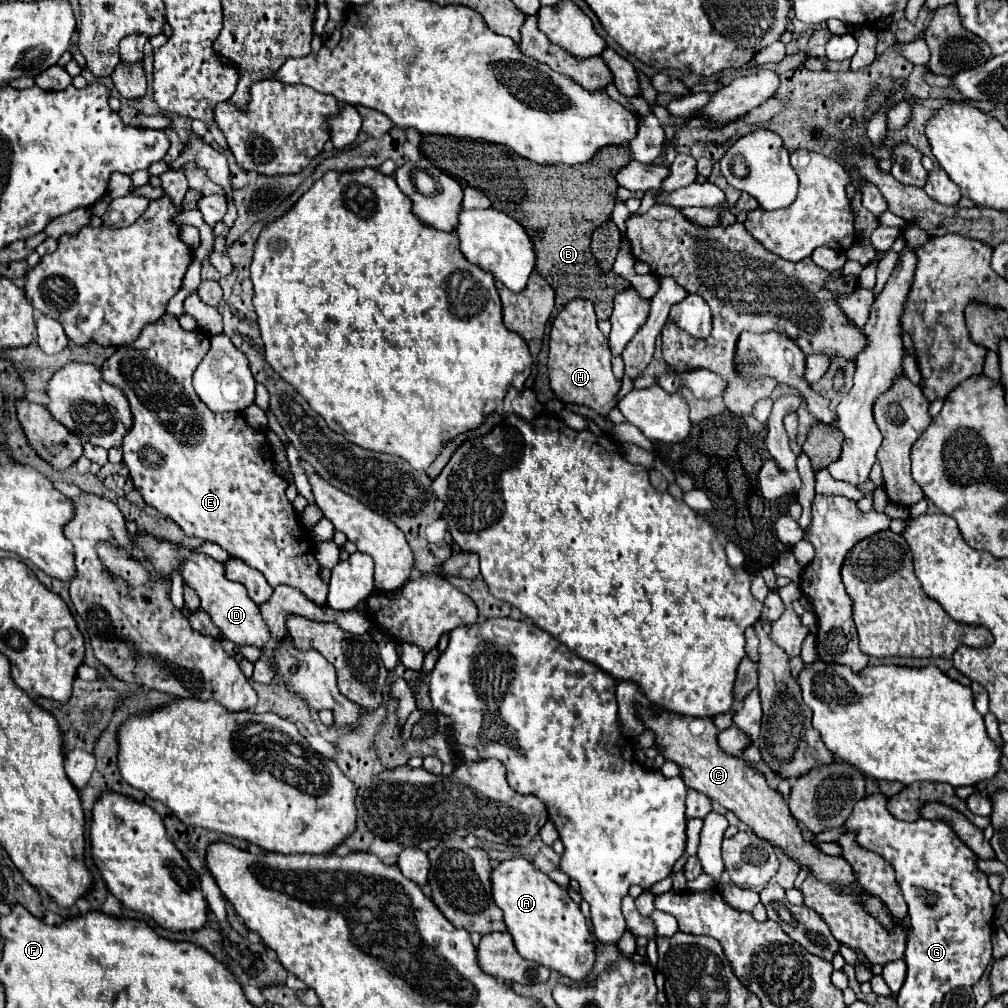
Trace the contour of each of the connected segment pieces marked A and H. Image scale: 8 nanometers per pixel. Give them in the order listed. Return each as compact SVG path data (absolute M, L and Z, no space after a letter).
M523 856L499 862L491 872L491 886L493 900L503 910L507 930L523 958L557 970L571 980L583 980L589 974L595 962L595 940L589 934L579 904L569 898L565 888L555 884Z
M574 299L557 314L549 332L549 380L551 388L563 402L583 404L603 418L617 406L621 380L611 370L611 350L607 336L601 334L591 301Z

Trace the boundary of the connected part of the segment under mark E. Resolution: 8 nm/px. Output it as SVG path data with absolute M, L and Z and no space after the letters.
M163 314L161 320L157 320L155 324L147 324L139 338L127 346L119 346L117 352L103 364L101 372L103 372L103 378L113 384L113 386L119 386L123 388L129 404L131 404L131 412L133 412L133 428L129 430L129 434L125 434L125 440L123 440L123 462L129 466L129 472L131 472L131 478L133 478L133 484L135 488L139 490L139 494L143 496L143 500L153 506L155 510L159 510L163 516L171 518L175 524L181 526L181 530L187 534L187 536L197 536L201 540L207 540L207 542L215 542L219 544L223 550L227 550L229 554L235 554L235 556L241 556L241 560L245 560L249 566L257 568L269 582L271 588L279 586L279 584L285 584L285 586L293 586L297 588L301 594L305 594L311 602L315 602L317 606L325 606L327 602L327 582L321 580L319 576L319 562L315 560L314 543L311 542L311 538L307 536L307 532L303 530L301 522L299 522L299 516L295 514L291 502L287 500L285 496L285 488L287 488L287 482L283 478L279 478L273 470L273 450L269 446L269 440L265 436L265 432L261 430L255 430L251 428L243 414L241 412L211 412L209 408L205 408L205 404L199 400L199 396L195 394L193 390L193 384L191 384L191 378L193 378L193 372L195 368L199 366L199 362L205 358L205 354L209 352L209 336L205 332L185 332L181 326L179 326L179 320L175 316L169 316L169 314Z

